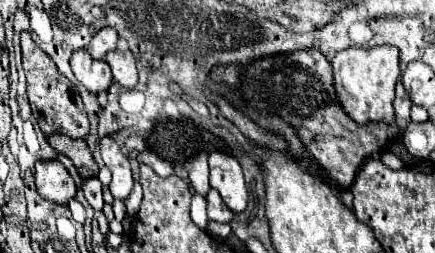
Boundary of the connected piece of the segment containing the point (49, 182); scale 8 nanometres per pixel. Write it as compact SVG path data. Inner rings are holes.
M39 160L35 164L35 182L39 196L49 202L67 204L75 198L75 182L59 160Z

